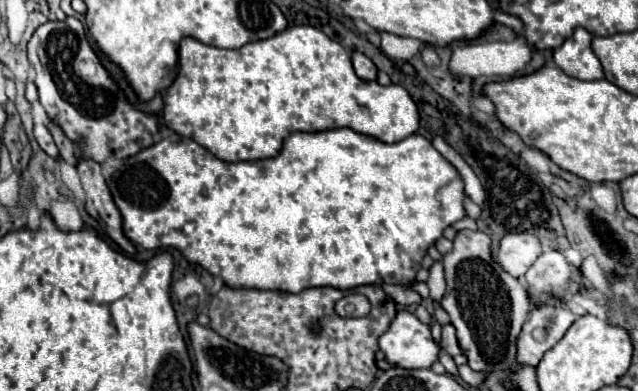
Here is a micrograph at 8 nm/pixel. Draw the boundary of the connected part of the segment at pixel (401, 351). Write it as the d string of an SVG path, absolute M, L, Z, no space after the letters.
M406 309L398 311L398 315L390 323L388 331L378 339L378 343L380 343L380 349L386 355L386 361L392 363L392 365L404 367L404 369L430 369L432 363L438 361L438 351L446 351L450 357L456 357L456 355L464 353L462 347L460 347L460 343L458 343L456 329L454 329L452 323L448 323L448 325L442 327L442 339L440 339L440 343L436 343L430 337L430 327L424 325L416 315L412 315Z

